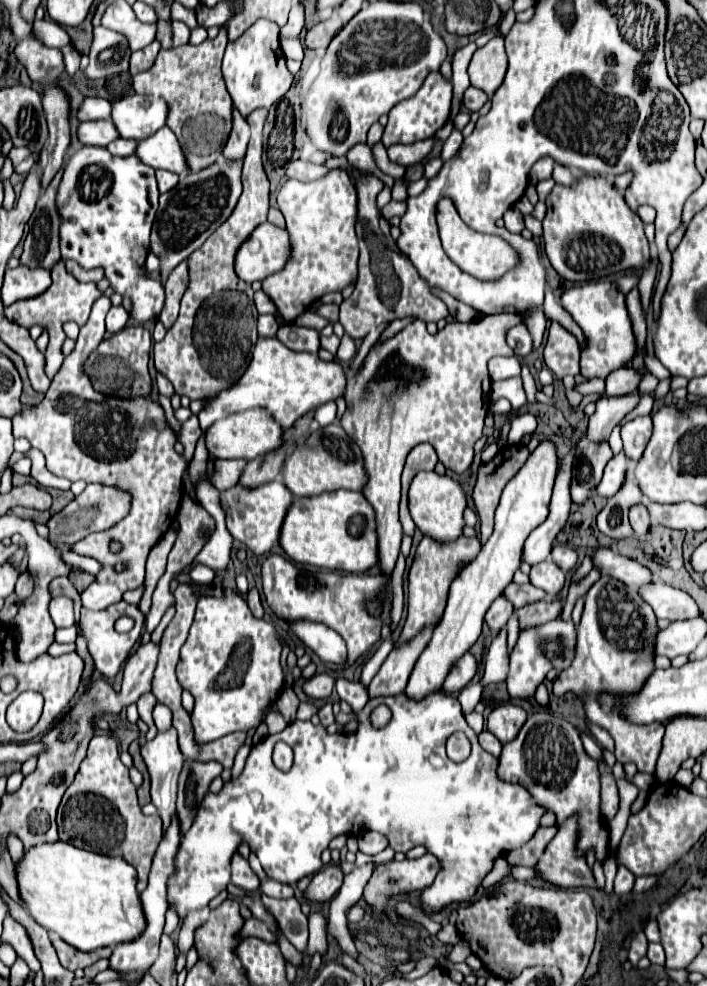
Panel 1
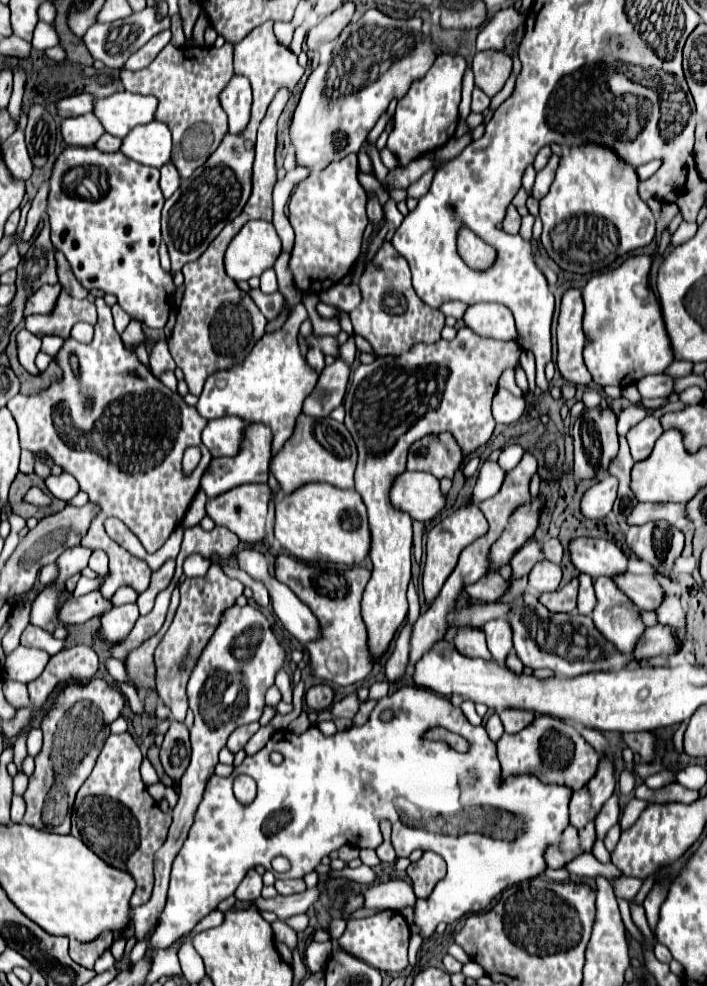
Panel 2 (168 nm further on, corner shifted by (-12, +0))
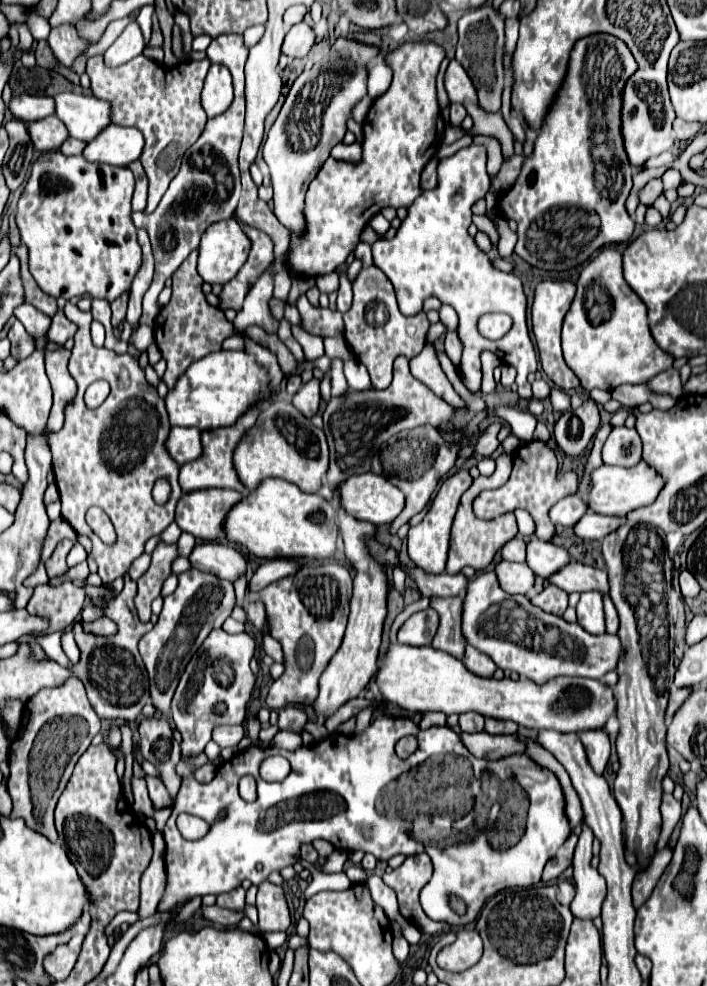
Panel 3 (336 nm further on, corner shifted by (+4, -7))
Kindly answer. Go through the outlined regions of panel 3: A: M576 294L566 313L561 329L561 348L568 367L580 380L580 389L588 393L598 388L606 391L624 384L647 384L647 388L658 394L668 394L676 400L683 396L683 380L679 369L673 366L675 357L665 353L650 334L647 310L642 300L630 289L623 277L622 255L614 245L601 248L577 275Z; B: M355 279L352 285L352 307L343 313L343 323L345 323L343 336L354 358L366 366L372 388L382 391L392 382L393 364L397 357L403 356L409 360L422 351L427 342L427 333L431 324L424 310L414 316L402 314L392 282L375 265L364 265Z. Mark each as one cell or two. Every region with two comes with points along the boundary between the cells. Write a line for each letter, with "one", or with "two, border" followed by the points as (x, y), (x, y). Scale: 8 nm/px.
A: two, border (673, 366), (669, 366), (655, 374), (647, 383)
B: one

